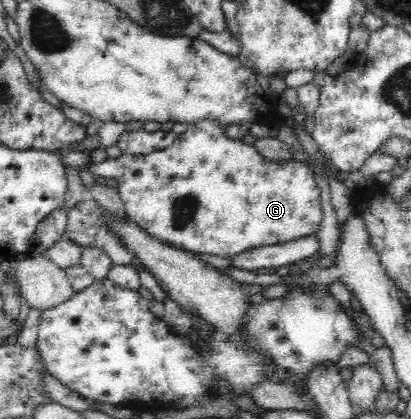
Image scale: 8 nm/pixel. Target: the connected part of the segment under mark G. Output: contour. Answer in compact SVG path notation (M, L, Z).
M198 121L189 125L187 130L176 136L175 141L161 151L153 151L147 155L127 155L123 154L120 158L108 158L104 162L95 163L88 162L84 165L87 171L94 176L101 176L107 179L117 180L119 183L118 193L125 205L128 219L135 225L138 225L143 231L146 231L153 238L161 241L176 243L182 245L193 252L211 253L211 255L219 255L219 257L227 258L238 254L240 251L259 247L262 245L283 245L289 241L303 239L303 237L311 237L315 235L319 229L319 224L322 220L321 200L313 178L313 173L309 165L295 157L291 162L269 162L255 151L253 146L243 144L241 139L232 140L223 134L225 125L219 125L214 121Z

